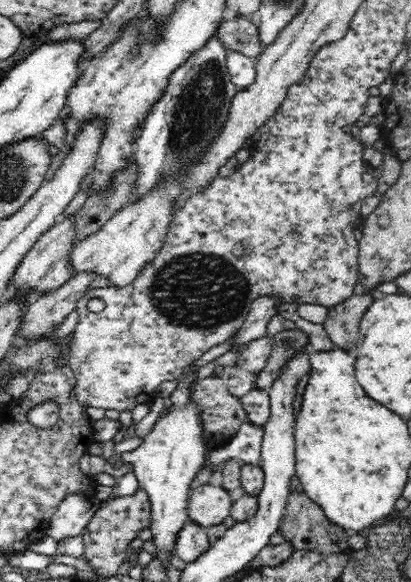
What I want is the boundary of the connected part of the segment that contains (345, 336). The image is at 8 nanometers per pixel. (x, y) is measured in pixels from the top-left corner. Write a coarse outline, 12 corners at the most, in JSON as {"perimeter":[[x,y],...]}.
{"perimeter":[[378,293],[328,307],[323,326],[341,349],[356,349],[359,326]]}

